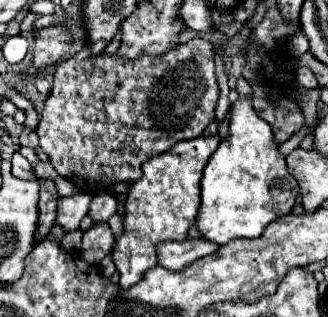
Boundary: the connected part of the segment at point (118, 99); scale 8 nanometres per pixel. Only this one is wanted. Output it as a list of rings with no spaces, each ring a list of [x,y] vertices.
[[[193,38],[185,44],[179,44],[177,48],[173,48],[173,52],[165,52],[165,56],[141,56],[141,60],[121,60],[121,56],[107,56],[107,54],[81,54],[79,52],[67,60],[63,60],[57,70],[55,70],[55,80],[53,80],[53,90],[49,94],[49,98],[45,100],[45,108],[43,108],[43,116],[41,122],[37,126],[37,134],[39,134],[39,144],[45,150],[45,154],[49,154],[53,168],[57,170],[57,174],[61,174],[63,178],[71,180],[81,192],[87,194],[99,194],[101,188],[105,190],[105,186],[111,186],[115,182],[135,182],[143,176],[141,172],[141,164],[161,152],[165,152],[171,144],[177,144],[181,140],[191,140],[201,136],[201,132],[215,122],[215,106],[219,100],[219,86],[215,80],[215,64],[213,64],[213,44],[203,40],[203,38]]]

